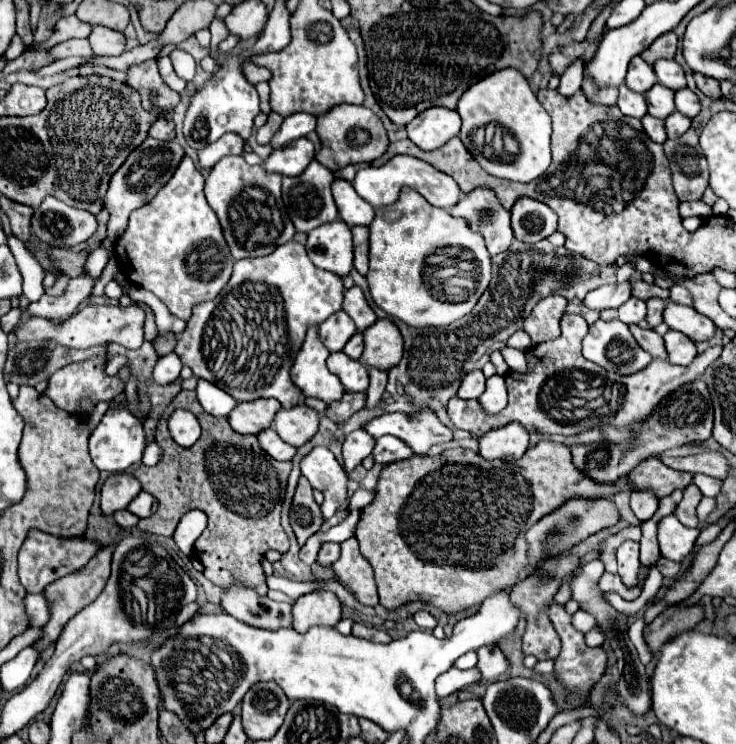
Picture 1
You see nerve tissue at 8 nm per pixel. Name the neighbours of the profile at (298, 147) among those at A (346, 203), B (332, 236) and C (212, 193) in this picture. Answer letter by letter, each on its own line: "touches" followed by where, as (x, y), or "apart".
A: apart
B: apart
C: touches (272, 171)

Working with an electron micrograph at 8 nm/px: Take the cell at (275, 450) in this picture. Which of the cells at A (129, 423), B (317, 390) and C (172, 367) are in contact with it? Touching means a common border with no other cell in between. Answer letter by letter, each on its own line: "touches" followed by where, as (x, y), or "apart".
A: apart
B: apart
C: apart

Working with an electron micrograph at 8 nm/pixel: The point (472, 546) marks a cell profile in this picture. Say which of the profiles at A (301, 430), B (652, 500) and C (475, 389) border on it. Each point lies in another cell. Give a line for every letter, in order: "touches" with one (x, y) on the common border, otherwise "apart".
A: apart
B: touches (648, 490)
C: apart

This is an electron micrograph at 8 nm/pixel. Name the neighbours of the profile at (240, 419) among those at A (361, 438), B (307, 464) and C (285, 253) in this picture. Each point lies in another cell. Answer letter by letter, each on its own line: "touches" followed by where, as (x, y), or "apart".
A: apart
B: apart
C: touches (263, 397)

